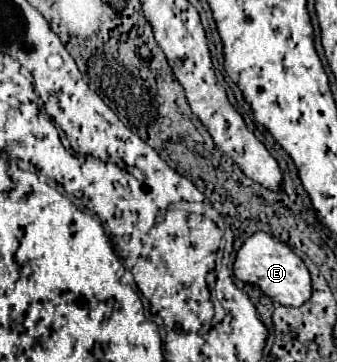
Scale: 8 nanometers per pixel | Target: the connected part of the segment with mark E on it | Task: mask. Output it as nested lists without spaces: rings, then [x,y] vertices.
[[[259,231],[243,243],[243,247],[237,251],[233,271],[237,279],[245,283],[255,283],[267,297],[271,297],[281,305],[299,307],[311,297],[311,275],[305,263],[289,245],[277,241],[269,233]]]

